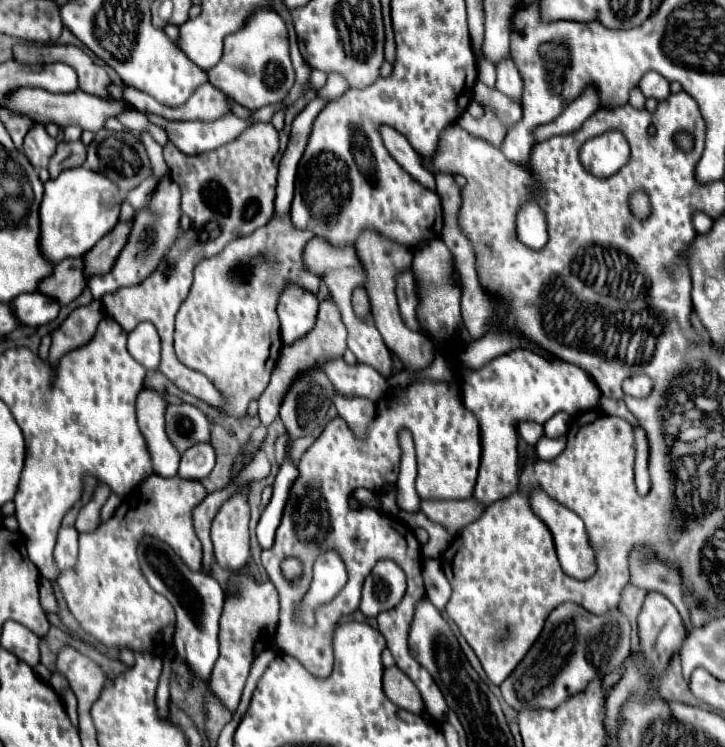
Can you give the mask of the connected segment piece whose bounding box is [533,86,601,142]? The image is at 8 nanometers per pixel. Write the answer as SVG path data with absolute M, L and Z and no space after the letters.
M588 86L579 98L567 105L567 108L560 114L557 120L551 124L538 126L533 135L538 142L557 136L557 134L571 134L578 130L583 122L601 108L599 94L595 87Z

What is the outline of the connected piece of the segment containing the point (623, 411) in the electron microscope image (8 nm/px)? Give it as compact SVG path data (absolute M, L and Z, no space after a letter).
M601 396L601 398L599 398L599 406L597 406L597 408L599 408L601 412L609 414L609 416L619 416L619 418L623 418L623 420L631 422L633 426L639 426L637 418L627 410L625 402L621 402L621 400L613 400L613 398L605 398L605 396Z

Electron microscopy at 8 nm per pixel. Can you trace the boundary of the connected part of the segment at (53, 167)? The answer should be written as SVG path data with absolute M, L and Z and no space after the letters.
M59 140L57 152L53 154L53 158L49 162L49 174L51 174L51 178L57 178L61 170L77 168L83 162L85 162L85 144L81 140L75 140L75 142Z

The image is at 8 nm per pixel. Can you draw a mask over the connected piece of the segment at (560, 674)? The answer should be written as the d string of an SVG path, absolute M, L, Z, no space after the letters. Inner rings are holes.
M563 602L549 614L543 632L539 634L527 656L501 684L503 700L515 710L523 708L553 710L561 702L565 702L571 694L585 690L585 686L593 678L597 678L599 672L615 670L617 664L621 664L631 654L629 638L631 624L619 608L595 616L577 604ZM557 656L559 660L563 660L561 664L557 664Z

